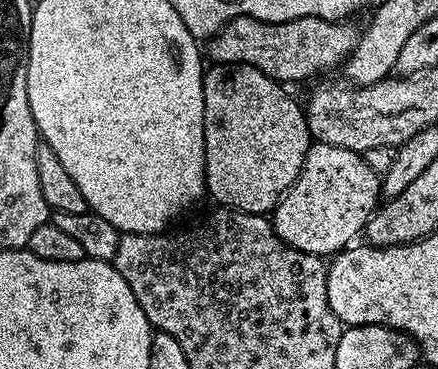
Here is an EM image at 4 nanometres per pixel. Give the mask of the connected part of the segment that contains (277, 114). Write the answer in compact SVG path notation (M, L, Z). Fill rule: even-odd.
M215 63L204 72L206 192L220 206L270 214L301 175L313 138L304 106L283 89L280 82L248 65Z

